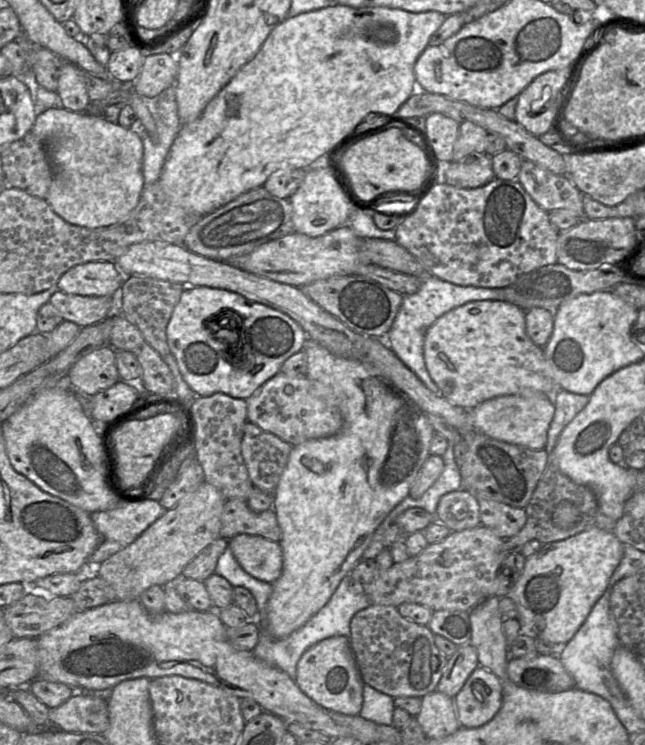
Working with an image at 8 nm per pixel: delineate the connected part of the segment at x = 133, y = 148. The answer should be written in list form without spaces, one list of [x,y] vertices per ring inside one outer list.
[[[52,107],[36,118],[31,132],[45,146],[52,170],[52,181],[45,200],[66,222],[90,229],[114,225],[137,206],[144,188],[143,143],[135,129],[111,123],[103,116]]]

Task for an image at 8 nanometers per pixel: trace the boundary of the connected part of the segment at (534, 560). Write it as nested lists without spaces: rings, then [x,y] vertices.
[[[592,528],[583,532],[580,532],[567,539],[542,544],[541,548],[526,558],[523,570],[511,591],[508,593],[508,597],[513,600],[518,610],[517,620],[520,624],[520,633],[531,636],[533,638],[541,638],[553,644],[566,644],[578,631],[583,622],[586,620],[594,604],[605,592],[608,582],[618,567],[623,557],[624,544],[616,537],[613,531],[607,531],[599,528]]]

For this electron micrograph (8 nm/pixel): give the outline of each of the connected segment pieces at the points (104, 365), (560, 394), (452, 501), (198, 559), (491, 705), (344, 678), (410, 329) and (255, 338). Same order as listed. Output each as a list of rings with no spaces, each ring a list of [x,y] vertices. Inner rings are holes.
[[[103,346],[81,357],[69,370],[68,380],[76,393],[93,396],[119,380],[116,350]]]
[[[558,389],[554,394],[555,412],[550,423],[545,451],[551,455],[563,429],[584,409],[590,396]]]
[[[464,489],[444,494],[439,500],[435,515],[436,520],[451,531],[471,529],[481,524],[478,500]]]
[[[219,537],[205,547],[182,570],[181,576],[204,581],[214,573],[219,556],[228,546],[228,539]]]
[[[478,665],[453,700],[460,727],[480,727],[501,707],[501,682],[490,670]]]
[[[345,636],[325,638],[309,647],[296,666],[296,684],[310,699],[322,707],[345,715],[359,715],[363,703],[363,681]]]
[[[434,275],[419,278],[421,279],[419,290],[414,294],[403,295],[399,311],[385,337],[385,342],[429,390],[435,394],[441,395],[441,390],[431,379],[425,364],[424,342],[427,330],[439,317],[468,302],[475,300],[505,301],[504,288],[462,286],[442,280]]]
[[[186,286],[185,287],[183,292],[181,293],[179,301],[177,302],[177,304],[175,305],[173,309],[170,320],[167,325],[166,334],[167,334],[167,342],[170,348],[170,352],[177,361],[180,373],[183,379],[185,380],[185,382],[194,391],[196,396],[210,396],[216,392],[222,392],[231,397],[242,398],[242,399],[247,399],[248,397],[250,397],[267,380],[269,380],[271,377],[279,373],[285,360],[287,360],[294,353],[299,352],[303,348],[304,343],[306,339],[308,338],[304,329],[286,313],[278,309],[272,308],[268,305],[248,300],[247,298],[243,297],[242,295],[236,292],[232,292],[232,291],[228,291],[224,289],[211,288],[211,287],[206,287],[206,286]],[[224,317],[235,318],[238,321],[238,323],[239,321],[243,323],[244,342],[241,346],[240,337],[238,337],[238,346],[235,350],[236,351],[235,353],[229,348],[227,343],[223,343],[222,336],[215,337],[215,319],[219,319],[219,318],[222,319]]]

